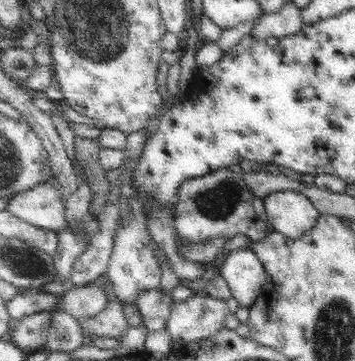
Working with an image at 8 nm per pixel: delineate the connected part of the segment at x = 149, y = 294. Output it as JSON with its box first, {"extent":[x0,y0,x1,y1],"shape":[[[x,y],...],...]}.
{"extent":[138,287,175,331],"shape":[[[162,287],[153,288],[138,295],[138,309],[142,315],[142,324],[148,331],[166,329],[166,321],[175,303],[171,293],[162,291]]]}

